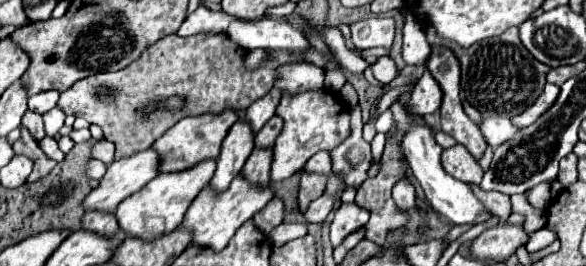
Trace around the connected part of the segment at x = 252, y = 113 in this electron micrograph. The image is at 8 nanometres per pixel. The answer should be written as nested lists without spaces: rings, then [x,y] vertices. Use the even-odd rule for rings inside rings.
[[[272,89],[268,95],[264,95],[246,109],[246,121],[250,123],[252,133],[258,133],[258,129],[262,129],[264,123],[268,123],[272,115],[276,115],[278,103],[280,103],[280,93],[278,89]]]

